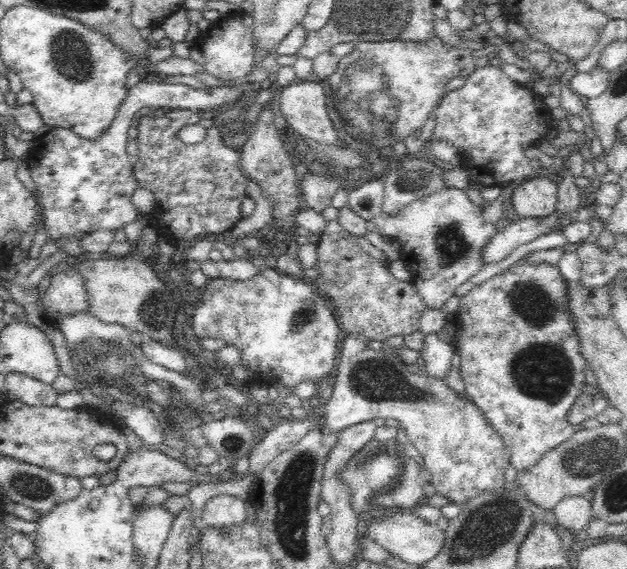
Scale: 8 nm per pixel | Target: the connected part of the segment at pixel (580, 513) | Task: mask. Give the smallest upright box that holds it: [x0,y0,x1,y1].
[552,496,590,533]

